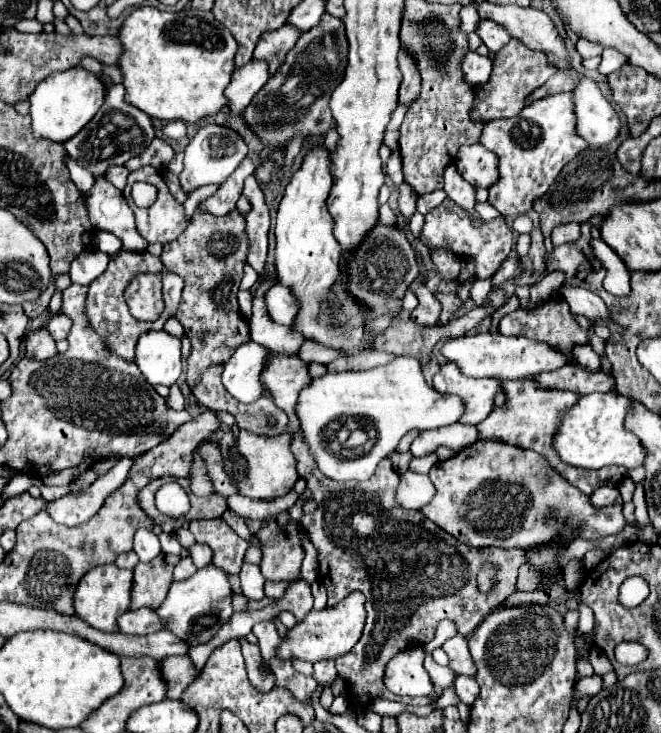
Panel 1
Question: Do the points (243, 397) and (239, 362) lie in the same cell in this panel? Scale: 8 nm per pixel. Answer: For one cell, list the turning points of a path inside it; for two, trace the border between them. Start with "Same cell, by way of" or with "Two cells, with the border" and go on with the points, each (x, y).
Same cell, by way of (240, 380)

